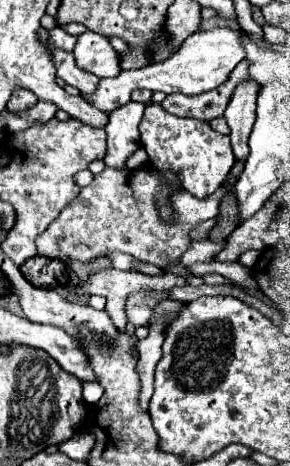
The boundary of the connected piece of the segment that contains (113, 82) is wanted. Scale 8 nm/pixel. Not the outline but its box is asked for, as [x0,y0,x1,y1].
[86,28,246,112]

